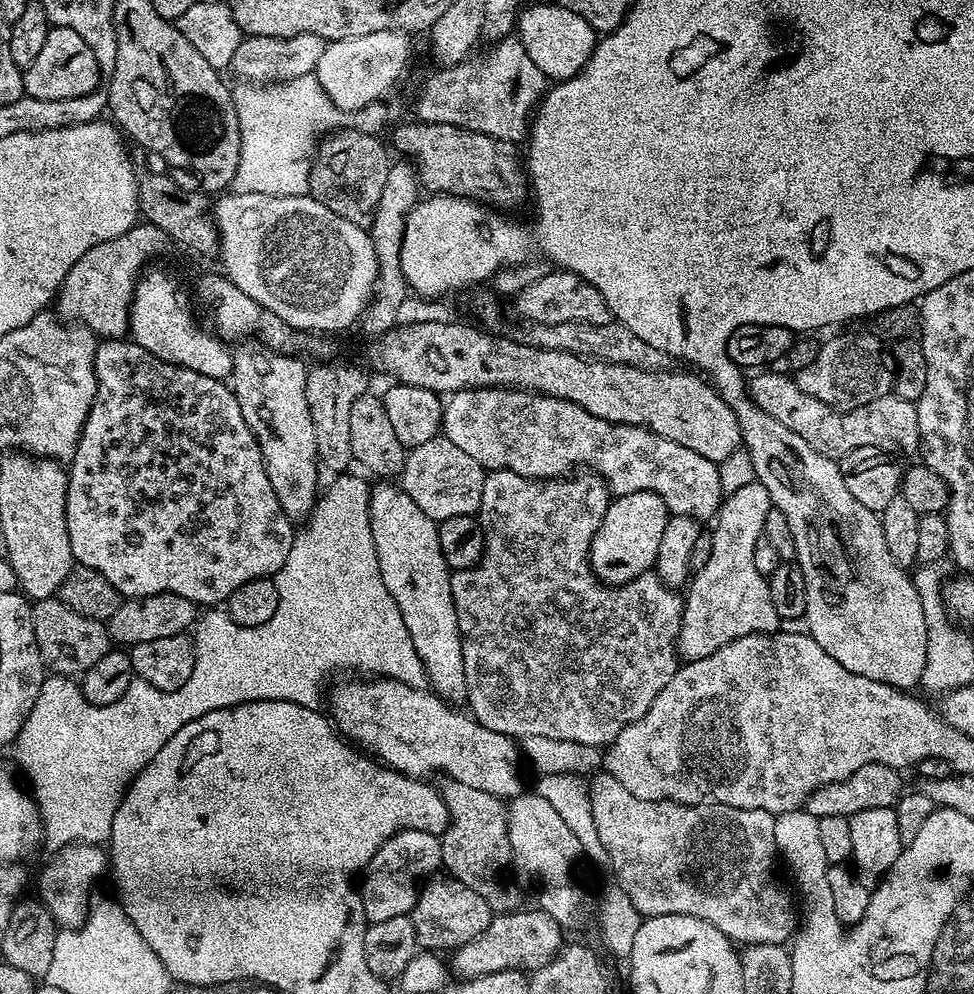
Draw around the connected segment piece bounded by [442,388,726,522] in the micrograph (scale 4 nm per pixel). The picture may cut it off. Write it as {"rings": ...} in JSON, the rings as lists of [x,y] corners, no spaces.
{"rings":[[[464,388],[461,392],[451,393],[447,400],[448,404],[445,403],[443,405],[442,434],[447,440],[454,442],[454,446],[459,446],[465,454],[470,454],[470,458],[474,458],[474,462],[481,464],[485,470],[493,472],[510,470],[514,474],[533,482],[556,482],[561,478],[567,477],[571,473],[568,472],[571,468],[580,468],[576,470],[587,470],[589,473],[599,476],[607,484],[608,491],[613,497],[626,496],[635,492],[646,492],[654,496],[660,496],[673,517],[687,518],[697,522],[705,522],[704,520],[708,519],[708,521],[711,521],[719,513],[721,503],[726,496],[722,490],[720,465],[717,461],[710,458],[702,458],[702,454],[694,454],[694,450],[686,450],[686,446],[678,446],[678,442],[670,442],[670,438],[662,438],[650,431],[649,428],[634,426],[633,424],[611,424],[606,422],[602,418],[590,414],[590,410],[582,410],[582,406],[578,406],[569,400],[563,400],[557,396],[543,396],[541,392],[526,392],[522,388]]]}

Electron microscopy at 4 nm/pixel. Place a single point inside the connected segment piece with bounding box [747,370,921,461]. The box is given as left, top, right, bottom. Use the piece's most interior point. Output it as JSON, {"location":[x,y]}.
{"location":[890,423]}

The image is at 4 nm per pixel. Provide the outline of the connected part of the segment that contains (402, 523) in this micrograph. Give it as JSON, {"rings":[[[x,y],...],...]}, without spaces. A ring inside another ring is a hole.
{"rings":[[[392,482],[377,484],[380,485],[371,489],[368,505],[383,585],[390,591],[406,622],[407,632],[427,671],[429,687],[447,703],[463,703],[467,699],[468,687],[461,632],[458,630],[457,608],[450,590],[452,571],[442,555],[437,523],[424,511],[418,510],[414,498],[410,498],[403,487]]]}

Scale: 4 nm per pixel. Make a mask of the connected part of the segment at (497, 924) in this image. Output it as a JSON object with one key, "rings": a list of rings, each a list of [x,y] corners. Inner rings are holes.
{"rings":[[[509,910],[503,914],[493,915],[490,926],[478,938],[466,942],[450,960],[451,967],[456,968],[464,978],[485,976],[495,972],[522,972],[531,974],[542,966],[549,964],[560,955],[566,939],[562,925],[550,914],[539,910],[533,912],[516,912]],[[456,967],[456,968],[455,968]]]}

